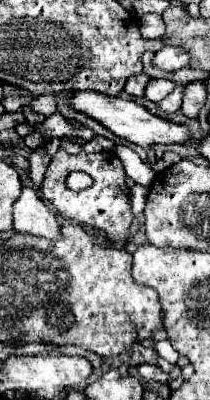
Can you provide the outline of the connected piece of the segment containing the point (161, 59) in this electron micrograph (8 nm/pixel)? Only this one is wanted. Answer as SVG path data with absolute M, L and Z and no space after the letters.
M164 47L160 49L154 59L152 59L152 65L170 73L170 71L178 71L182 67L188 67L188 57L186 57L186 51L184 49L178 49L178 47Z

